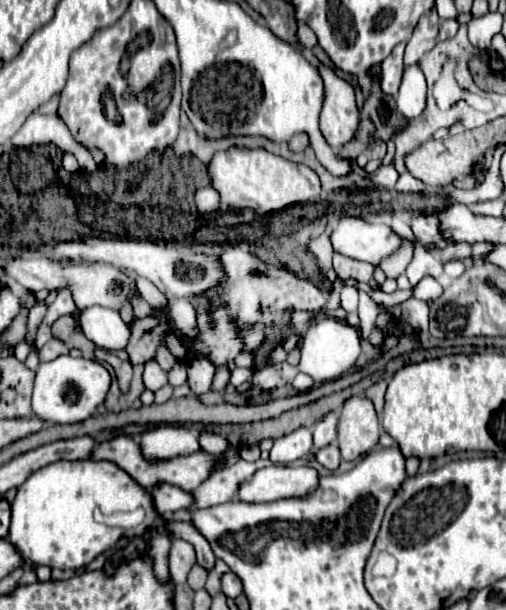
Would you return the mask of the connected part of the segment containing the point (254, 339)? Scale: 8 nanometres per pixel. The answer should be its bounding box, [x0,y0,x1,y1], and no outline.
[244,326,264,350]

